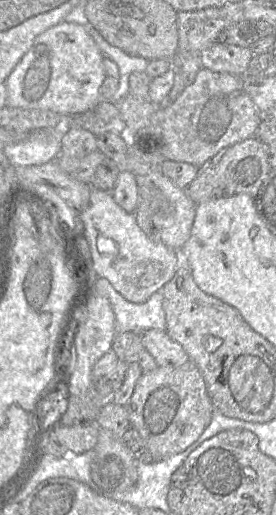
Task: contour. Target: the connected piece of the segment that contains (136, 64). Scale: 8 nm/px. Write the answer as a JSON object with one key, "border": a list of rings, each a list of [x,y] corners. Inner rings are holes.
{"border":[[[87,24],[86,28],[89,34],[94,39],[95,43],[103,53],[105,57],[110,58],[114,61],[120,73],[119,79],[119,87],[116,91],[115,95],[113,96],[112,100],[113,103],[119,103],[122,99],[124,99],[129,93],[129,77],[134,72],[145,72],[147,66],[149,65],[150,61],[144,59],[142,57],[132,56],[121,49],[110,45],[95,29],[91,24]]]}

